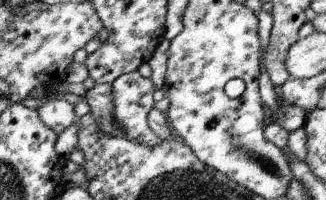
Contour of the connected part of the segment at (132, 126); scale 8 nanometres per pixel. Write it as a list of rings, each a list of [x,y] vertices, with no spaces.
[[[135,70],[116,77],[110,86],[113,123],[122,128],[125,139],[149,147],[161,142],[146,122],[156,90],[150,78],[143,78]]]

